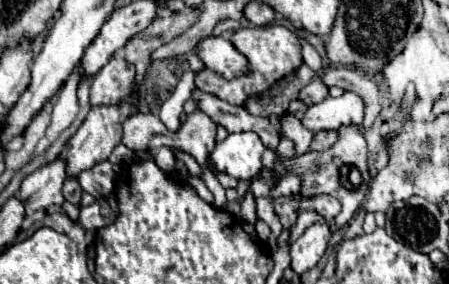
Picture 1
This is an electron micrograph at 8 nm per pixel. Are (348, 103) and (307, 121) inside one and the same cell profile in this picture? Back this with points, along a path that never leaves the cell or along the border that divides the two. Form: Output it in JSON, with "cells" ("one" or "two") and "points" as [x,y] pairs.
{"cells":"one","points":[[318,123]]}

